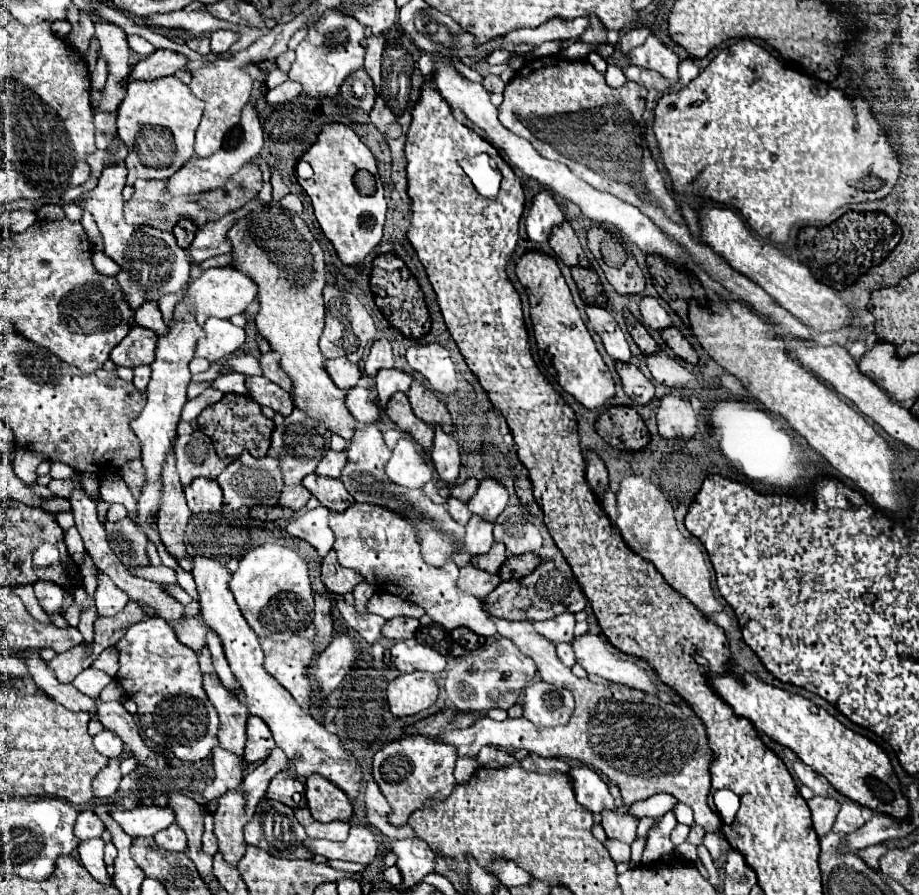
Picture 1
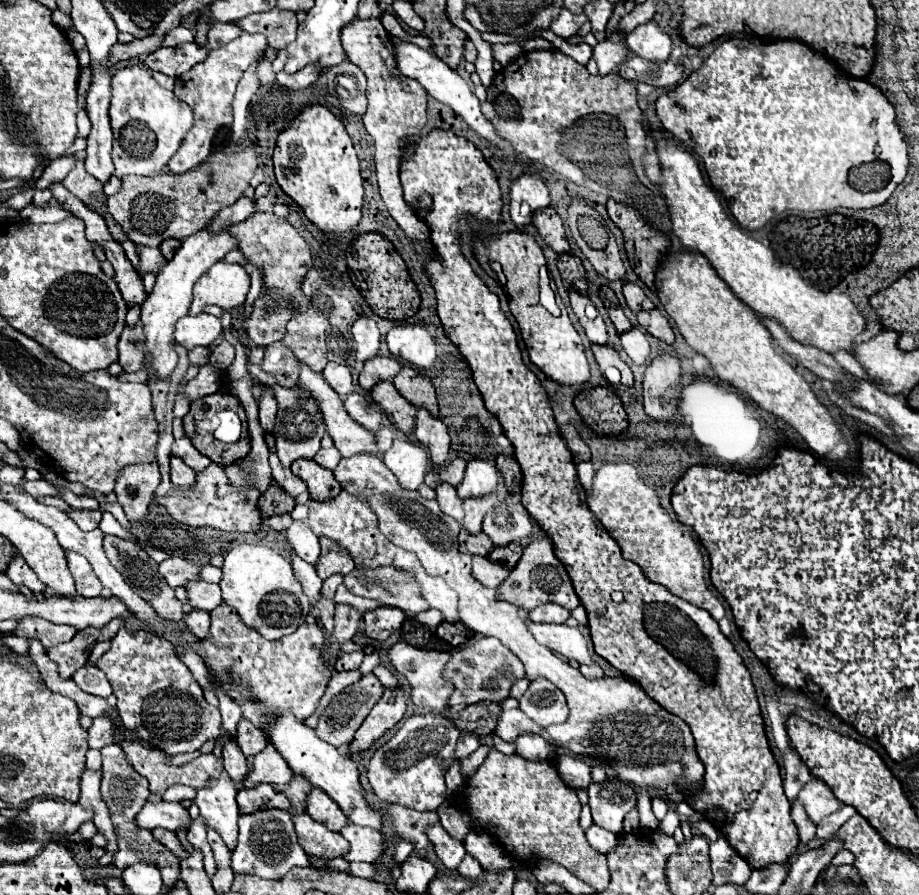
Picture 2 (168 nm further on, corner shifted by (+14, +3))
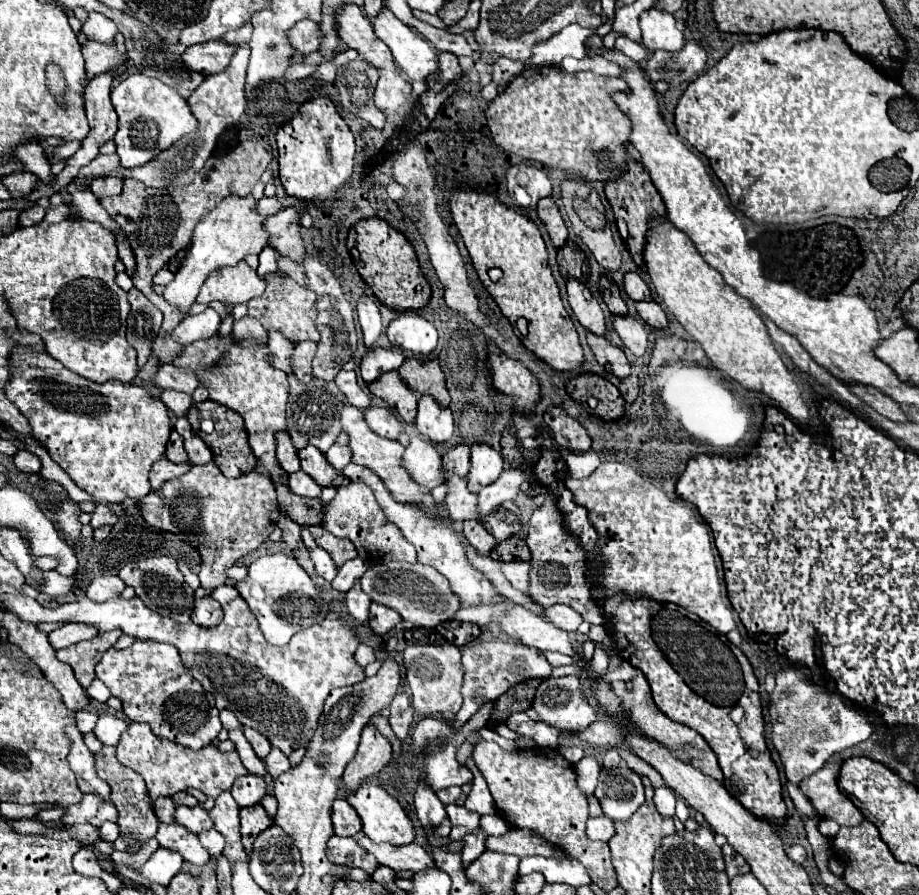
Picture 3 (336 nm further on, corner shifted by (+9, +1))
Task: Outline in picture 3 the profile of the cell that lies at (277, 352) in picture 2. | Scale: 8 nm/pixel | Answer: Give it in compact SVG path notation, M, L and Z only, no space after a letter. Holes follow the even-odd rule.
M299 342L295 346L295 354L293 354L293 360L291 360L291 366L293 366L293 374L301 380L301 382L309 382L313 378L313 372L311 372L311 360L315 356L315 350L317 350L317 344L315 342Z

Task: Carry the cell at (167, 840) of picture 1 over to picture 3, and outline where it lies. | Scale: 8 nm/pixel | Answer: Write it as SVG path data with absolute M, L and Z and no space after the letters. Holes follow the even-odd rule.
M159 824L155 838L163 848L177 850L185 862L203 866L209 860L209 852L201 846L199 838L193 832L185 830L181 824Z

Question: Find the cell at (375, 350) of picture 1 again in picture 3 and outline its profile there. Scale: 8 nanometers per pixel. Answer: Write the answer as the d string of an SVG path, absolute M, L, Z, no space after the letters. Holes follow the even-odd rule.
M361 296L357 302L357 312L365 336L365 346L373 346L381 334L381 314L379 314L377 300L371 296Z

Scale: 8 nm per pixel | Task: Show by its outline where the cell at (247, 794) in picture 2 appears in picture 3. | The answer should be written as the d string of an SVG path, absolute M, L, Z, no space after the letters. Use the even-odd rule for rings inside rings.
M251 806L251 808L241 808L241 838L247 854L253 852L253 842L255 838L271 826L271 818L263 810L263 806Z

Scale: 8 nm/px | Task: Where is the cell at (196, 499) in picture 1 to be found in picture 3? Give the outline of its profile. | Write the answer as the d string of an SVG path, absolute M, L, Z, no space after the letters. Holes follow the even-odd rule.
M171 430L171 436L169 436L169 442L167 442L167 452L165 456L173 462L187 462L187 452L183 448L183 438Z

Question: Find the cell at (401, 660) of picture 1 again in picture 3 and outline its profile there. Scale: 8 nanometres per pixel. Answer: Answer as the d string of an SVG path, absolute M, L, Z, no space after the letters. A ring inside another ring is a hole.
M410 644L403 652L403 666L407 670L407 682L413 694L413 706L419 714L433 712L451 712L457 714L463 696L463 674L465 668L461 664L461 650L453 644Z

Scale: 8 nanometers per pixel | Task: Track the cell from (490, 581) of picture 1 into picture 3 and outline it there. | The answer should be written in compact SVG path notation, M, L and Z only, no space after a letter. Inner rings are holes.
M503 562L503 574L505 578L509 578L509 582L517 588L517 590L523 590L527 592L529 590L529 562Z

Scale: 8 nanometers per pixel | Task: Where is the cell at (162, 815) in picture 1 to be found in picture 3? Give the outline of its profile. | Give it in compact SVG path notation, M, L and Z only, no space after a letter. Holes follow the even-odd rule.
M199 804L195 808L177 806L175 818L177 818L177 824L185 826L193 834L199 834L199 832L205 832L205 830L213 828L213 820L209 818L209 812L203 806L199 806Z

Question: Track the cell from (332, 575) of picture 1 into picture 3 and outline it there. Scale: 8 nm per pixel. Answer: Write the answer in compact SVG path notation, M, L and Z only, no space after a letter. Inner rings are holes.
M309 526L311 536L315 538L315 542L329 552L329 556L333 558L333 562L337 566L343 566L347 560L353 560L357 556L357 550L353 546L353 542L347 542L345 538L337 538L333 534L329 534L325 528L321 526Z

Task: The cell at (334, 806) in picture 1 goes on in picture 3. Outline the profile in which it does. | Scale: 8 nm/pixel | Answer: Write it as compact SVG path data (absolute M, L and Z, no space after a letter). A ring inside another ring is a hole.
M335 800L333 812L331 812L331 822L333 822L335 834L339 834L339 836L355 836L363 828L359 814L347 800Z

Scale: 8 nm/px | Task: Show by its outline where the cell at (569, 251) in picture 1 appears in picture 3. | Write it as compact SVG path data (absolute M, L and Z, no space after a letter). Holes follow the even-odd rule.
M541 198L539 204L537 204L537 214L547 228L549 236L551 236L551 242L557 248L563 246L565 240L567 240L567 228L565 228L565 222L563 222L563 218L559 214L559 208L553 202L553 198Z

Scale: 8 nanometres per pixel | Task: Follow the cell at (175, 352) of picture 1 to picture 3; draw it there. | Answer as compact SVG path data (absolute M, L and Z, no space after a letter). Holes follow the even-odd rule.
M233 194L233 196L223 198L209 214L205 214L201 218L201 222L193 230L193 240L191 240L191 246L189 246L187 256L183 260L183 266L177 270L175 280L169 286L165 286L163 296L171 304L177 304L187 314L199 294L201 284L215 268L235 266L247 254L259 254L267 246L269 234L263 228L265 216L257 214L255 208L257 208L257 200L251 194L249 196L235 196Z

